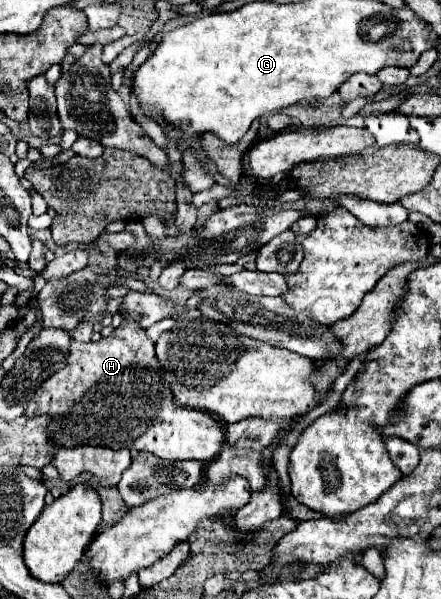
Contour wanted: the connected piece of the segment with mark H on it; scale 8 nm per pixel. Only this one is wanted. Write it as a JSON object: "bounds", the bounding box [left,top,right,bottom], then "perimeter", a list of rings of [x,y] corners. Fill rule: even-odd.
{"bounds":[24,314,224,462],"perimeter":[[[124,314],[122,326],[114,330],[112,338],[88,344],[72,340],[66,366],[34,392],[24,414],[28,418],[48,416],[48,438],[64,448],[112,444],[136,448],[170,462],[214,460],[224,444],[220,422],[208,412],[178,408],[162,380],[162,368],[150,364],[158,364],[154,344],[144,328]]]}

